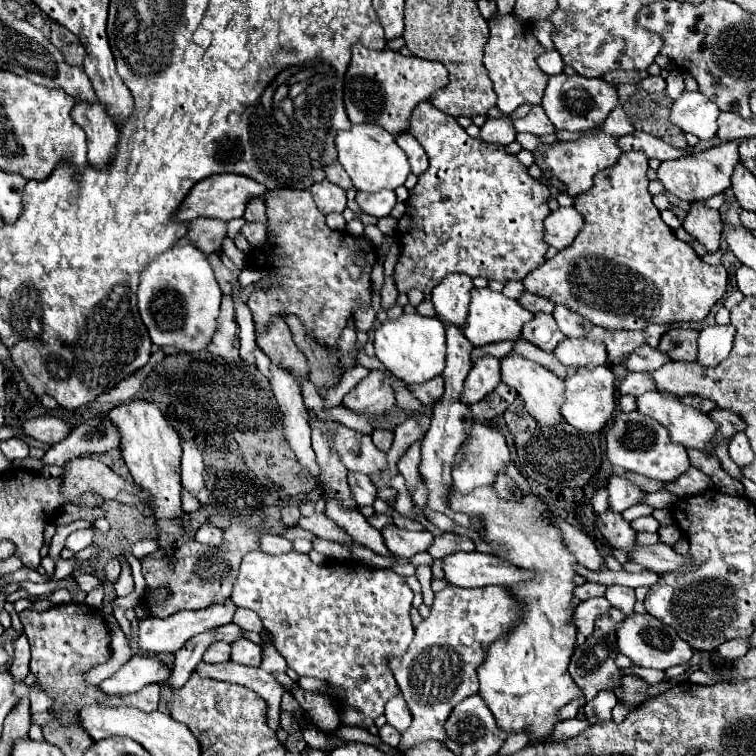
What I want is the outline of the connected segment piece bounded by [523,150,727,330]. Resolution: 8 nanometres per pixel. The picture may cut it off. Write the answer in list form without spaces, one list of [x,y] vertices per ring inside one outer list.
[[[623,152],[615,166],[595,176],[593,186],[575,198],[575,208],[585,220],[583,228],[569,248],[525,276],[523,286],[527,292],[543,296],[553,304],[563,304],[605,330],[643,330],[647,324],[701,322],[709,314],[727,290],[727,270],[705,264],[689,244],[681,242],[665,226],[647,190],[647,160],[643,152]]]

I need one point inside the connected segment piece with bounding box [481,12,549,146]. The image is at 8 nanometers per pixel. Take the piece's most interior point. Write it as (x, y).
(511, 54)

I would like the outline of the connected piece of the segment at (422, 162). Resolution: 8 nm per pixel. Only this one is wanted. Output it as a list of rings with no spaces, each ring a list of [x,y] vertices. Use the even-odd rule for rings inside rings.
[[[403,132],[397,136],[397,144],[401,146],[401,150],[409,156],[409,162],[413,166],[413,174],[423,174],[427,168],[429,168],[429,160],[427,160],[427,154],[423,150],[423,146],[409,134],[409,132]]]

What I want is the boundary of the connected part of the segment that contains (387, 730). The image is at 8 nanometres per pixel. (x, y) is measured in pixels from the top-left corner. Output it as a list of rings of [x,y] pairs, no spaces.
[[[385,724],[383,728],[379,728],[379,736],[381,736],[381,740],[385,742],[385,744],[389,744],[389,746],[397,746],[399,744],[399,732],[393,728],[393,726],[389,726],[389,724]]]

